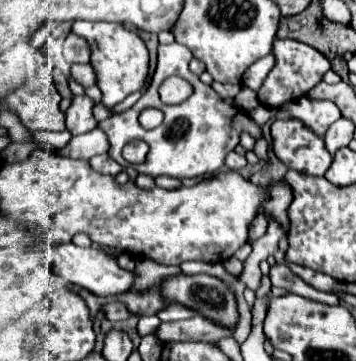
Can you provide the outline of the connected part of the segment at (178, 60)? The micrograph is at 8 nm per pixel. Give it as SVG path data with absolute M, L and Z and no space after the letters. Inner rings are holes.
M176 42L158 46L158 66L156 66L156 72L154 72L152 82L150 82L148 90L144 92L144 96L130 110L110 116L98 124L100 130L104 130L108 136L108 144L110 144L108 154L124 168L128 168L132 164L128 164L122 158L122 148L126 146L126 142L140 138L140 140L148 142L148 146L150 146L148 158L140 166L132 166L140 174L148 174L152 178L170 176L170 178L178 178L178 180L194 178L200 174L214 174L214 172L218 172L218 168L224 166L224 158L238 144L238 136L242 130L250 132L254 138L258 138L262 134L260 128L244 112L222 102L222 98L210 86L200 82L200 78L190 72L190 68L188 68L190 60L192 60L192 52L186 46L180 46ZM174 74L186 78L194 86L194 94L178 106L166 106L166 104L162 104L162 100L158 96L158 88L168 76L174 76ZM148 106L154 106L164 112L162 126L158 126L154 130L144 130L138 122L138 114Z

